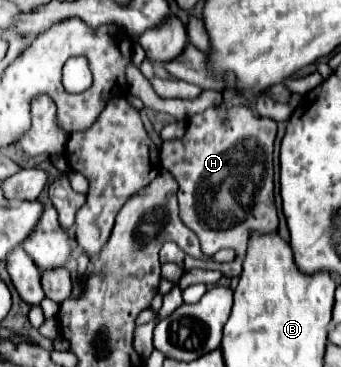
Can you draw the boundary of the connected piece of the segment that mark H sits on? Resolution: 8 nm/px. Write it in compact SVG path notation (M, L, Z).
M233 106L229 110L225 108L209 108L205 110L203 114L197 114L193 116L189 122L187 122L187 130L185 130L185 136L183 138L175 138L175 140L167 140L163 142L161 146L161 164L165 170L169 170L175 180L179 182L179 216L183 220L183 224L193 230L201 242L201 250L207 258L211 258L215 252L219 252L221 248L233 248L235 250L235 260L233 262L227 262L227 264L219 264L219 262L213 262L213 260L195 260L191 256L187 256L185 252L181 252L181 248L175 244L175 242L167 242L161 246L161 252L159 252L159 258L161 258L161 264L167 264L167 262L173 262L177 264L179 268L183 270L191 270L191 268L203 268L203 270L219 270L225 278L235 278L241 274L241 262L243 262L243 256L245 256L245 250L247 250L247 240L249 240L249 230L261 230L263 234L267 232L275 232L277 230L277 214L275 214L275 206L271 206L269 202L273 200L273 142L275 142L275 134L277 134L277 124L271 120L271 118L263 118L259 114L255 114L249 106Z

